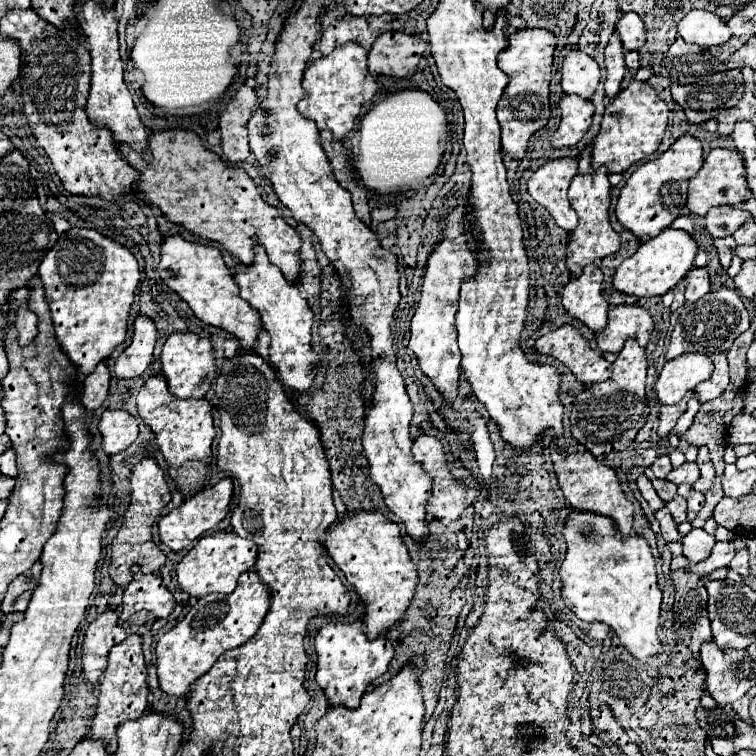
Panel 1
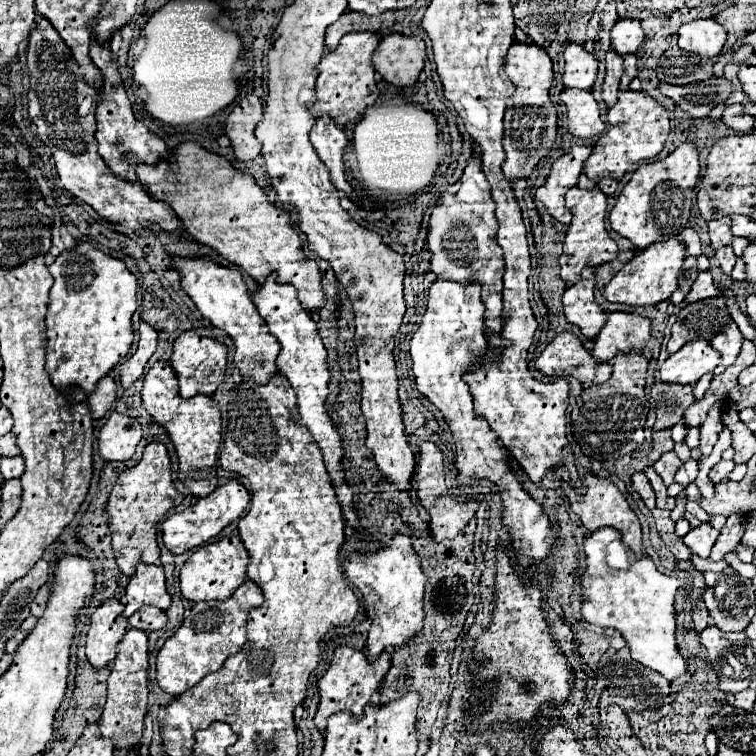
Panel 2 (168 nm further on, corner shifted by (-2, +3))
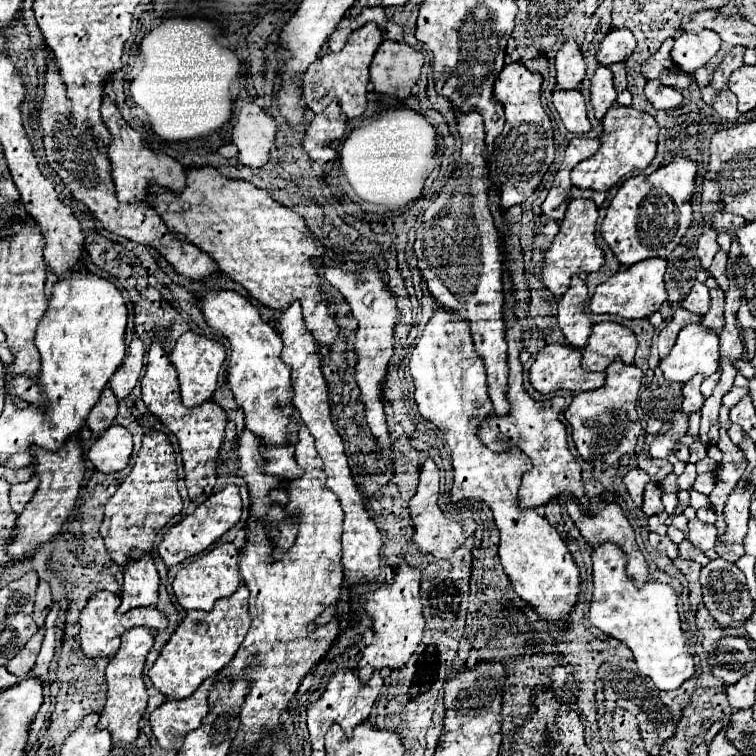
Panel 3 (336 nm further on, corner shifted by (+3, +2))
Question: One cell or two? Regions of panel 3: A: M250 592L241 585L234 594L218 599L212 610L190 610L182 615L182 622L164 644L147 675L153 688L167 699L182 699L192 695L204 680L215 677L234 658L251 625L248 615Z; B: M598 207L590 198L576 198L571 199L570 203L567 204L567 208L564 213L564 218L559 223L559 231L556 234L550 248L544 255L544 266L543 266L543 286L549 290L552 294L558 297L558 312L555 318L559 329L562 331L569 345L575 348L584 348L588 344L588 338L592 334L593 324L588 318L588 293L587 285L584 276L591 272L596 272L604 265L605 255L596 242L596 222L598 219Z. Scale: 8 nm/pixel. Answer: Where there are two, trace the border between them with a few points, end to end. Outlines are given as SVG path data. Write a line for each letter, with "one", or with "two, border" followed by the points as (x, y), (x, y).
A: one
B: two, border (583, 276), (575, 274), (570, 279), (569, 286), (558, 297)

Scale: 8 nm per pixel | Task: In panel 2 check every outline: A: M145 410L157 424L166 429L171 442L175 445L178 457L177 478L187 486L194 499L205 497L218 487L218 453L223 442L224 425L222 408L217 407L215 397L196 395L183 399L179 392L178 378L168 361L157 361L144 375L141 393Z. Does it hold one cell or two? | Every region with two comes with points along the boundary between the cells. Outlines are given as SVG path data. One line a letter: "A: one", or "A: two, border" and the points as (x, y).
A: one

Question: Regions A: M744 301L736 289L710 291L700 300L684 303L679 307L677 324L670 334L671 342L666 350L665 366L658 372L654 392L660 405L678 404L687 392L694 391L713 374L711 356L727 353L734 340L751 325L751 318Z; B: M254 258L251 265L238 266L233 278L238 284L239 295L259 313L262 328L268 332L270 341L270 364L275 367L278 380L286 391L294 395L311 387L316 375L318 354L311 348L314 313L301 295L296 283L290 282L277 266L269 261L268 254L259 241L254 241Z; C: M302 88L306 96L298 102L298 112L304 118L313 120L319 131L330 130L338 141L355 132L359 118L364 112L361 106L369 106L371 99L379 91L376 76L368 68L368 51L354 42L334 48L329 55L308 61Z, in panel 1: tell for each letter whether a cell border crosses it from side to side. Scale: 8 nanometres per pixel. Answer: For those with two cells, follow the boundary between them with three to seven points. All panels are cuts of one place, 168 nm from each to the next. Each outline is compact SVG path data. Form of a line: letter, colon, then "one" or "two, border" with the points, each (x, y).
A: two, border (710, 357), (699, 352), (683, 353), (667, 361)
B: one
C: one

